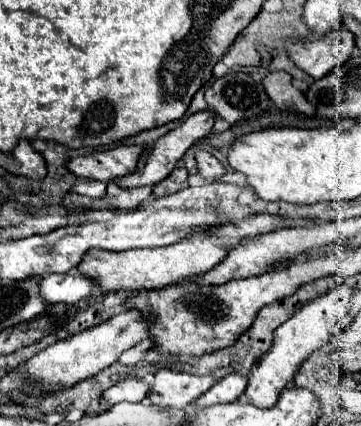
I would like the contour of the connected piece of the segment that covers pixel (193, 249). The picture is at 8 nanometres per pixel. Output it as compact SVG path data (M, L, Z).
M191 237L179 241L171 247L157 247L157 249L129 249L129 251L103 251L93 249L83 257L79 263L79 273L87 273L99 285L103 293L109 291L139 291L139 289L161 289L181 279L191 279L201 273L211 271L227 251L223 247L215 247L207 237Z

